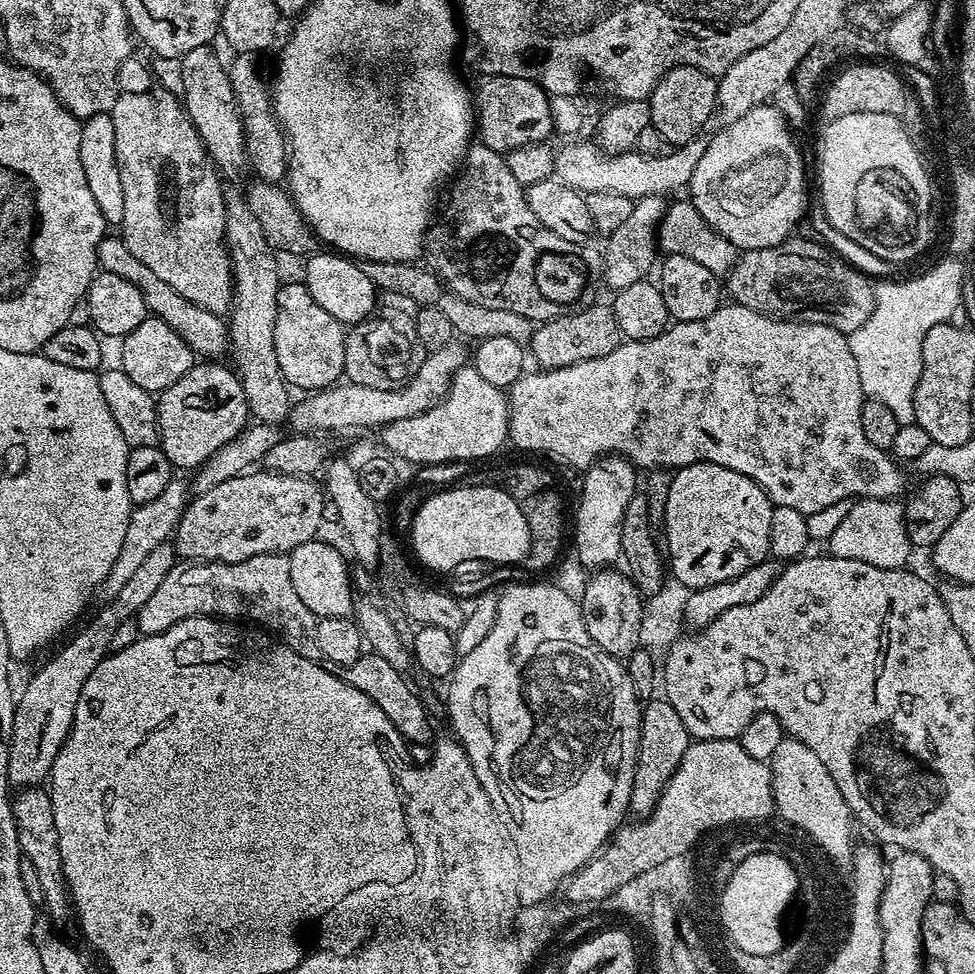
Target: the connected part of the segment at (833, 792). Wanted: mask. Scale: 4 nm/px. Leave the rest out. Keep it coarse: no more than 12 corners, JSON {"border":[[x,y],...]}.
{"border":[[801,740],[770,767],[778,816],[829,861],[851,861],[854,817]]}

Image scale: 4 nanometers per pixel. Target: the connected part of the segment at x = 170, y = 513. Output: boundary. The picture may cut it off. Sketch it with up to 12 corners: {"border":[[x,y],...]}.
{"border":[[174,478],[158,498],[133,507],[122,550],[100,583],[112,600],[157,546],[169,543],[188,507]]}

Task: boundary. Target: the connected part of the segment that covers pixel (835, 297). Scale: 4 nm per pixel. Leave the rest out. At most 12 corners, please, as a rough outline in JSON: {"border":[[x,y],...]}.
{"border":[[823,243],[741,251],[737,304],[845,334],[873,281]]}

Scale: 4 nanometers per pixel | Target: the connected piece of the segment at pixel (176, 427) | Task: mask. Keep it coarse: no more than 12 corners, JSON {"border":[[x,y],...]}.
{"border":[[196,362],[159,393],[158,447],[195,470],[250,420],[240,377]]}

